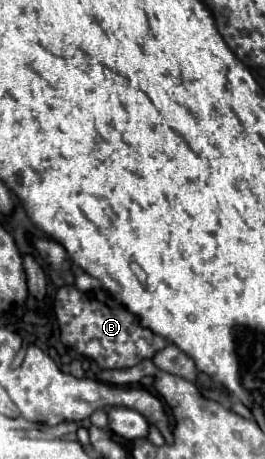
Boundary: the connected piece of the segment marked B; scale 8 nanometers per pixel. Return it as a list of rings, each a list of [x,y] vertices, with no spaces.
[[[63,285],[55,297],[55,317],[61,331],[61,343],[93,359],[101,369],[127,369],[143,359],[151,359],[167,341],[139,325],[139,317],[113,301],[97,303],[95,293],[83,293],[73,285]]]

